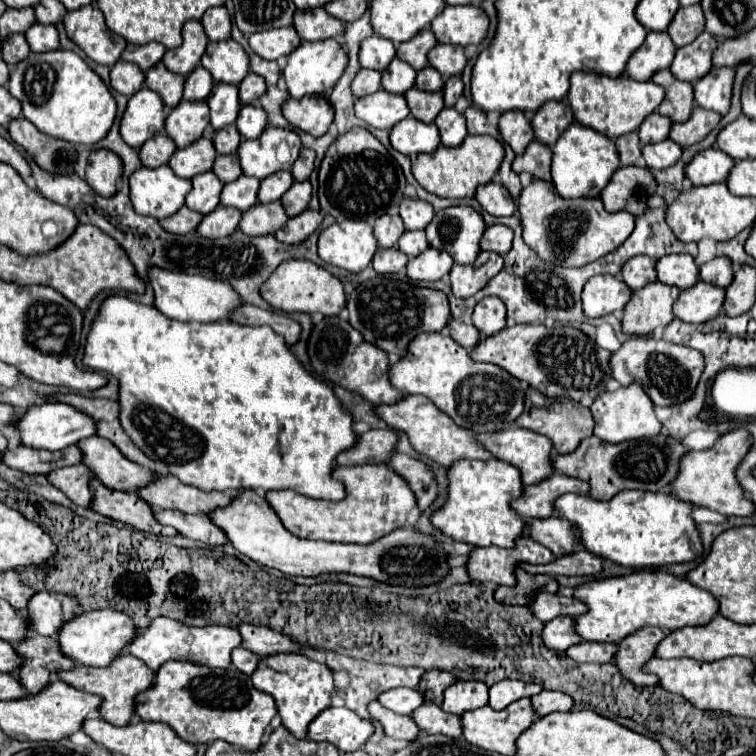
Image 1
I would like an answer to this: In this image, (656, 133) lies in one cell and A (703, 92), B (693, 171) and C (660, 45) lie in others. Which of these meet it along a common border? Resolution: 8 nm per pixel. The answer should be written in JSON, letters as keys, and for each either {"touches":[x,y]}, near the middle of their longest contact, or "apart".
{"A":"apart","B":"apart","C":"apart"}

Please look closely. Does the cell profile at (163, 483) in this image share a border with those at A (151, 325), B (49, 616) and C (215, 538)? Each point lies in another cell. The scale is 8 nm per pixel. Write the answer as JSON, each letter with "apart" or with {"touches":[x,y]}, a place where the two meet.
{"A":{"touches":[195,486]},"B":"apart","C":{"touches":[181,511]}}

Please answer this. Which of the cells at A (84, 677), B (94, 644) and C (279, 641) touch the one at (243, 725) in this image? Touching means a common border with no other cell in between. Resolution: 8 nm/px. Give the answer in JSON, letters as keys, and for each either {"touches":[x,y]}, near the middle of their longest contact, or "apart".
{"A":{"touches":[143,692]},"B":"apart","C":"apart"}

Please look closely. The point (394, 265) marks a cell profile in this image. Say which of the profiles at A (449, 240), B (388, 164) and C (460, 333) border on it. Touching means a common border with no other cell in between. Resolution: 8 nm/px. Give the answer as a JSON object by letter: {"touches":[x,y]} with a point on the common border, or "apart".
{"A":"apart","B":"apart","C":"apart"}

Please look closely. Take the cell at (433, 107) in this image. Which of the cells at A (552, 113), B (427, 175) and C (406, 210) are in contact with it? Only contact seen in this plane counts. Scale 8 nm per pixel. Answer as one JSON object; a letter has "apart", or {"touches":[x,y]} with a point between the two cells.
{"A":"apart","B":"apart","C":"apart"}

